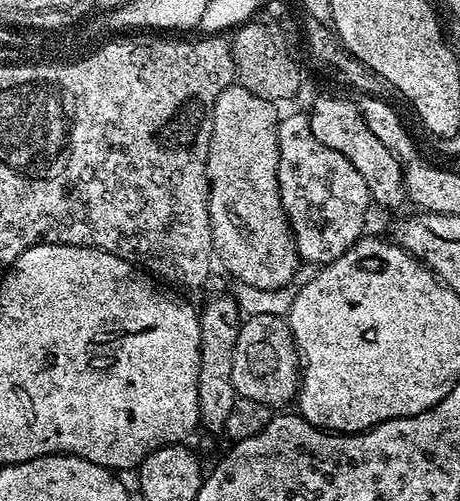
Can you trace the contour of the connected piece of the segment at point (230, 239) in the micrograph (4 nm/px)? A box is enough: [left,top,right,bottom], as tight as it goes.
[207,82,301,292]

